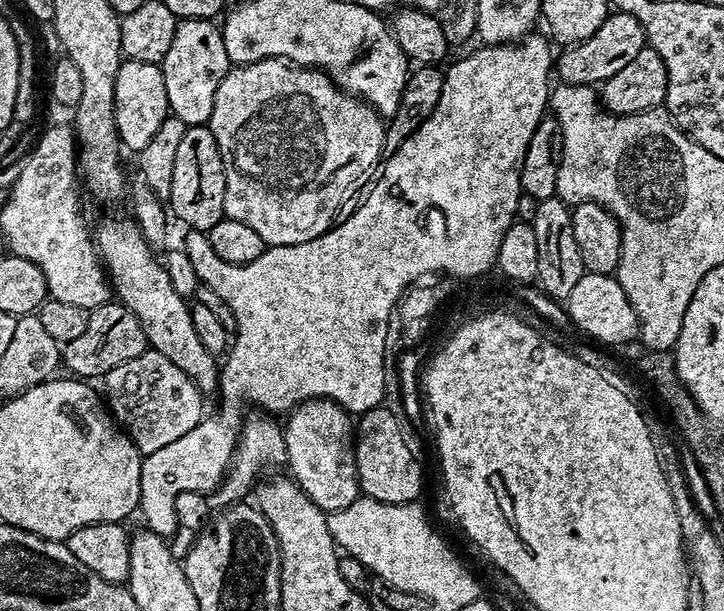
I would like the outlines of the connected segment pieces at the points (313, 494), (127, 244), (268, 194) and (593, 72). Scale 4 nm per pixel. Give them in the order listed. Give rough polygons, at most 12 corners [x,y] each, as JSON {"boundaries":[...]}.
{"boundaries":[[[303,401],[283,430],[287,471],[321,510],[360,499],[354,420]],[[135,219],[104,220],[94,243],[115,299],[151,351],[215,393],[221,365],[202,346]],[[229,67],[207,123],[225,217],[333,227],[385,125],[323,70]],[[613,11],[565,47],[565,84],[603,85],[646,46],[642,22]]]}

